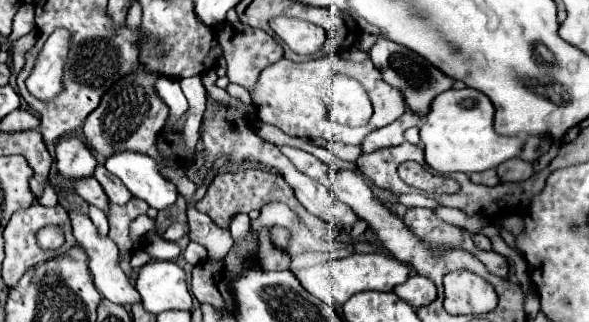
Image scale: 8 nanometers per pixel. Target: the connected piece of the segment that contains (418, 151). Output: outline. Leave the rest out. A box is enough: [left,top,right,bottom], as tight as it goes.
[356,143,430,193]

